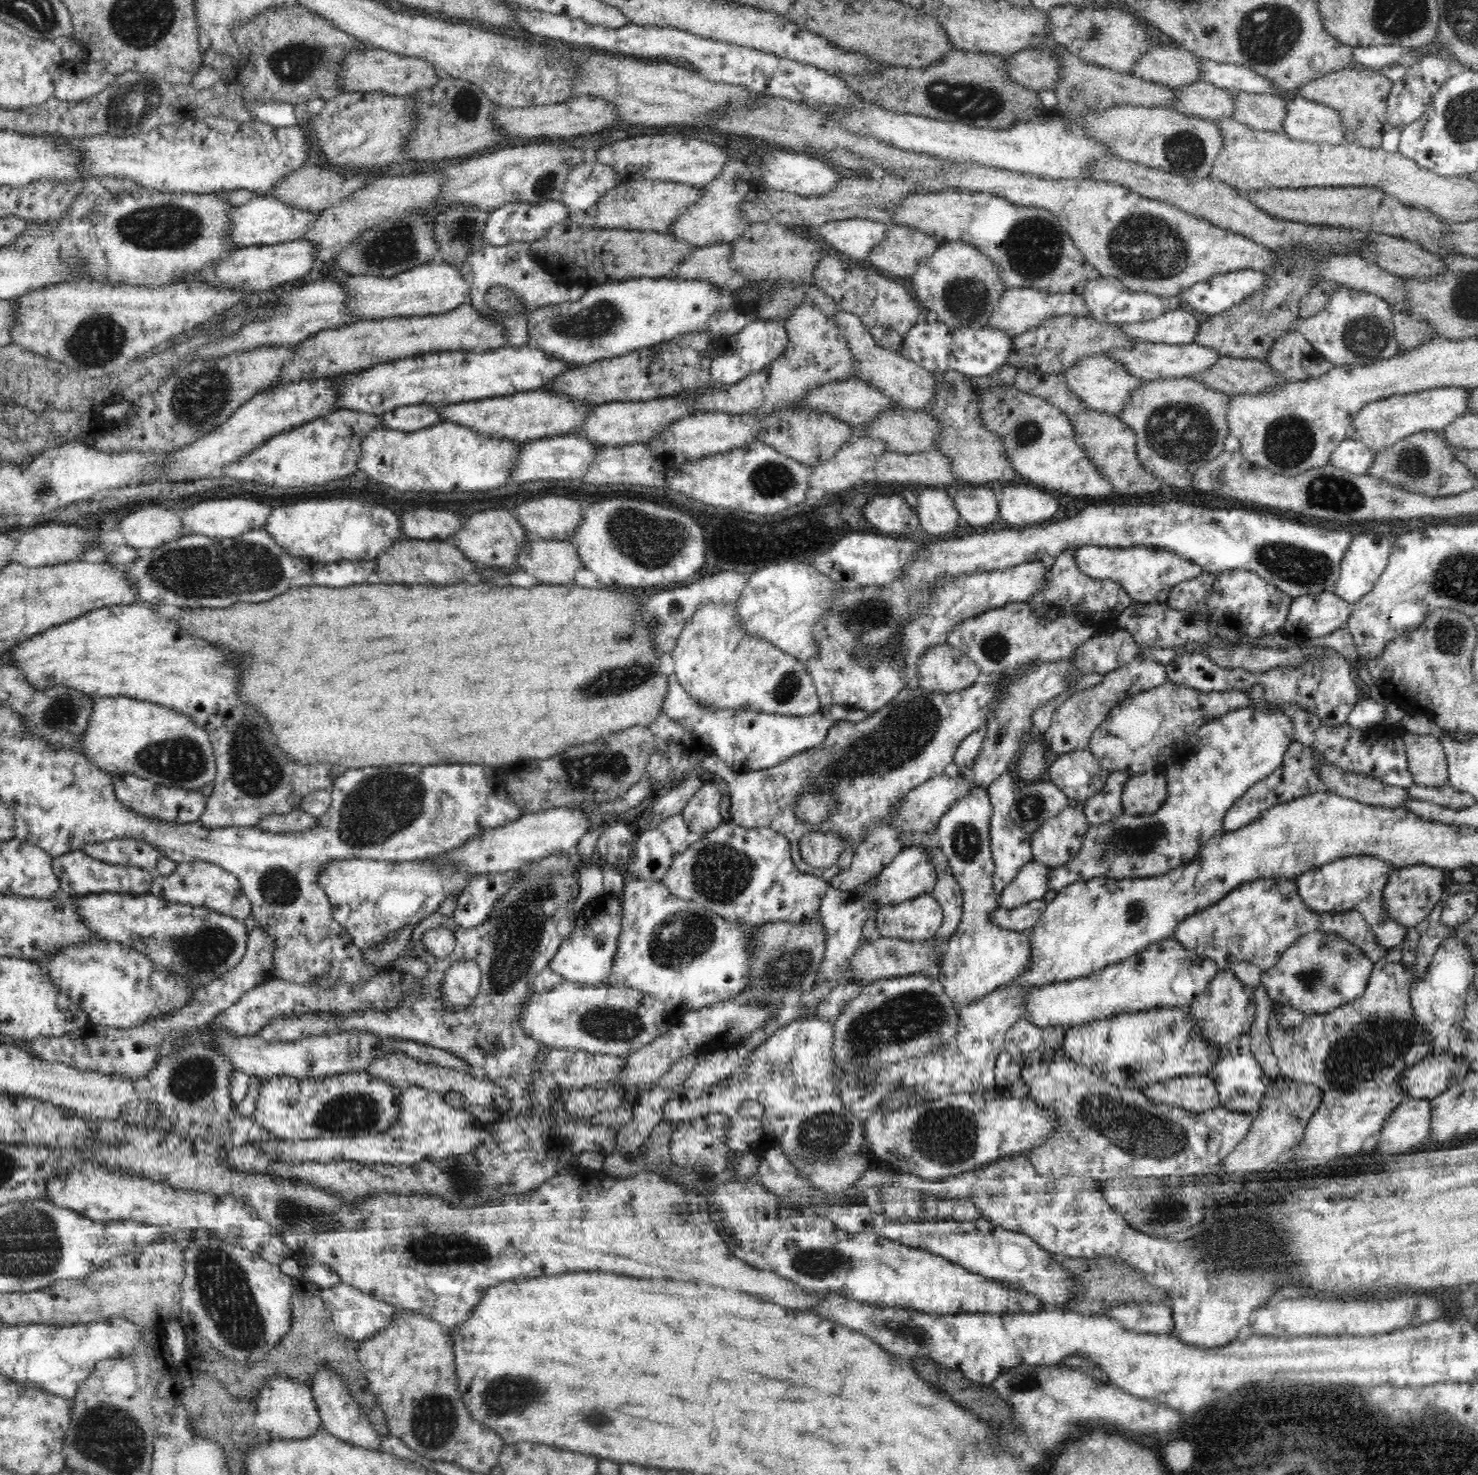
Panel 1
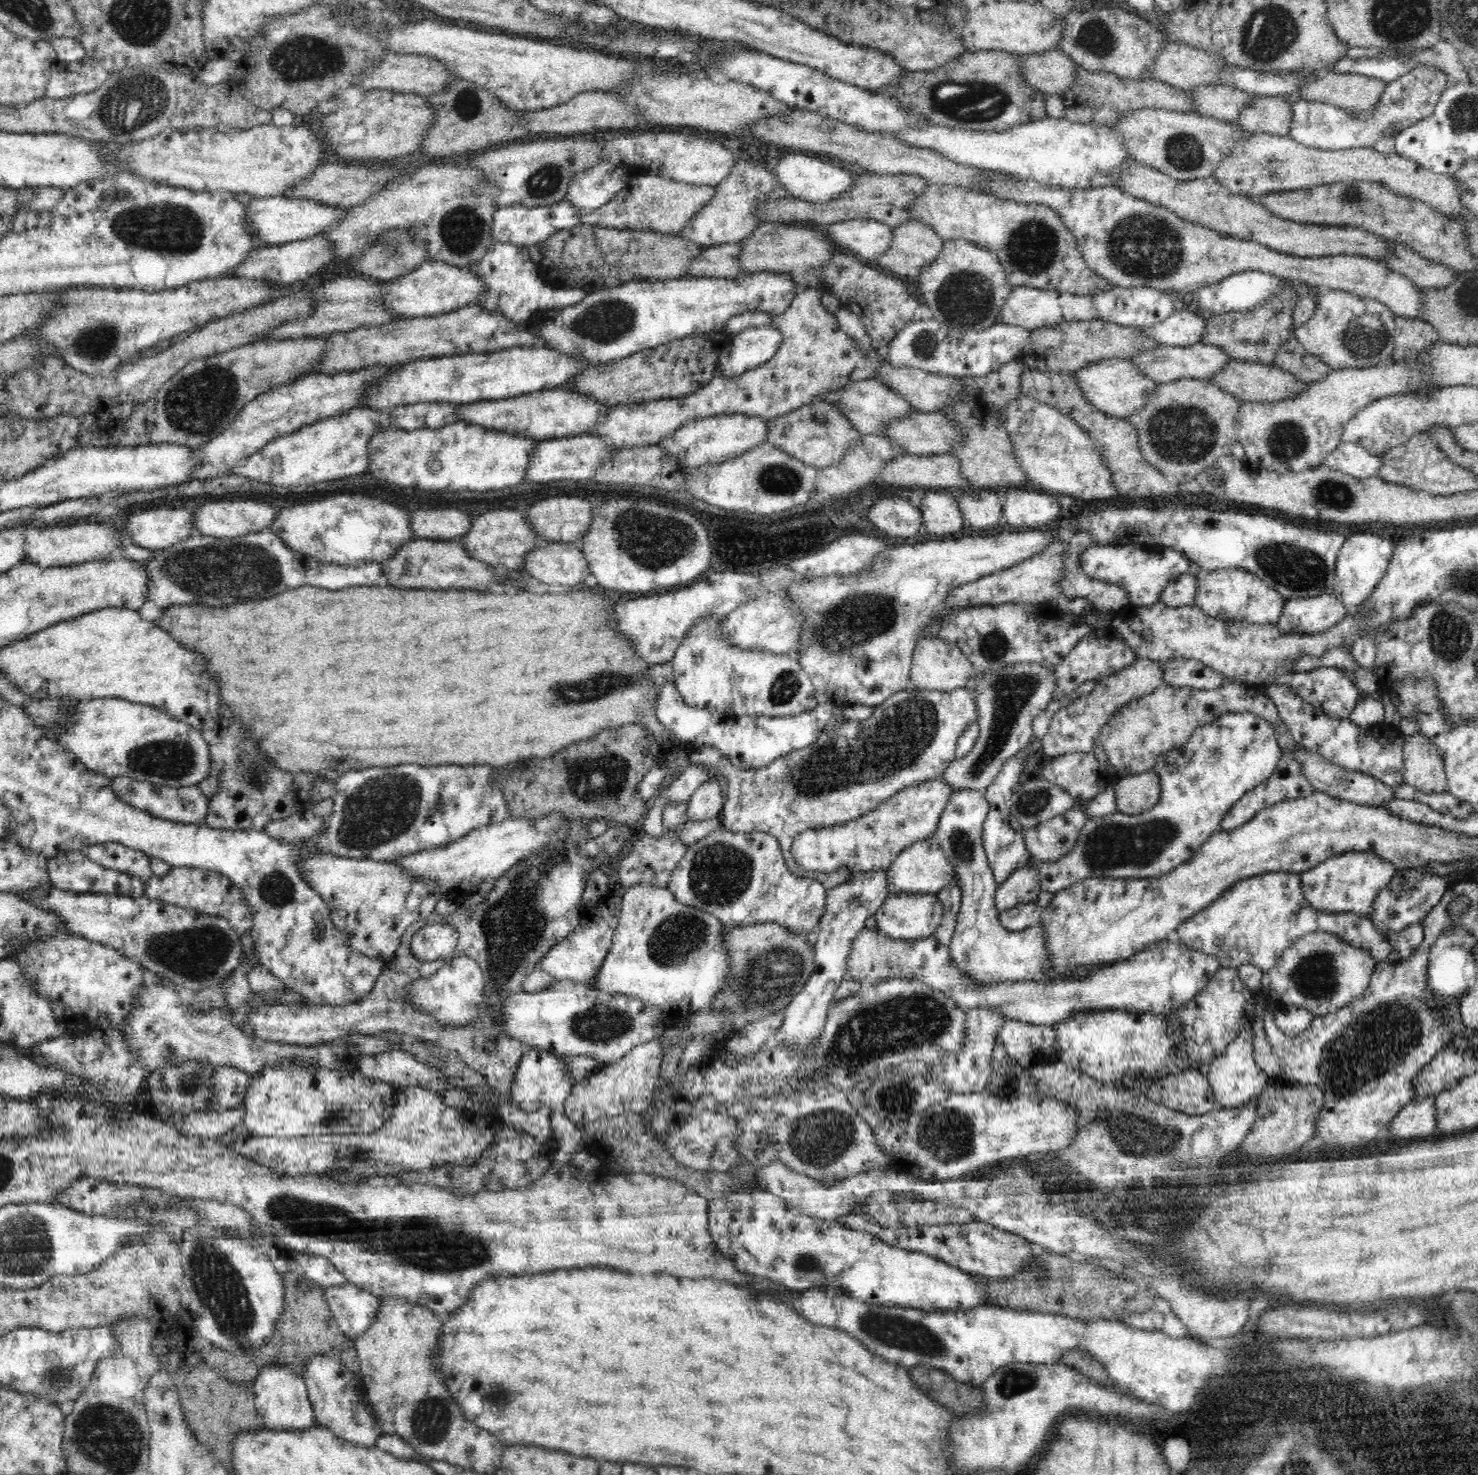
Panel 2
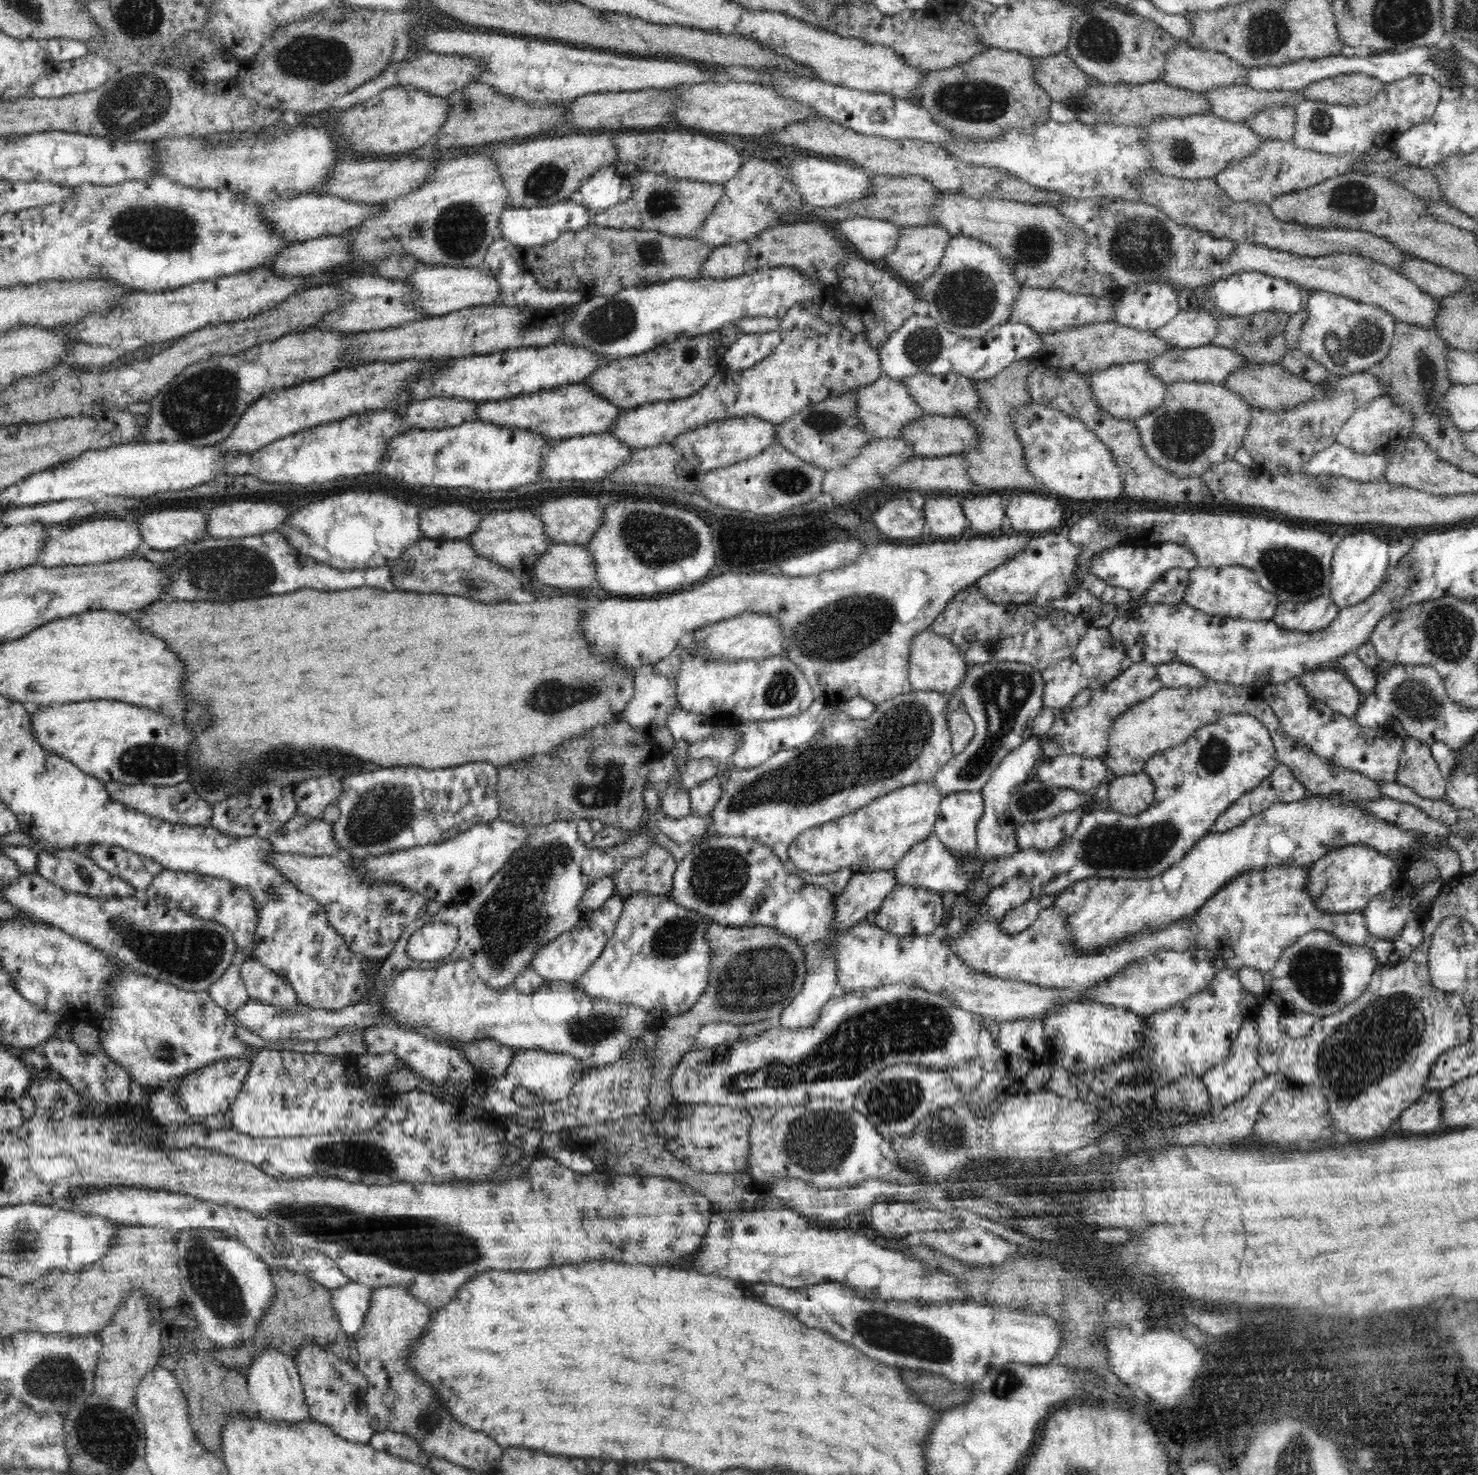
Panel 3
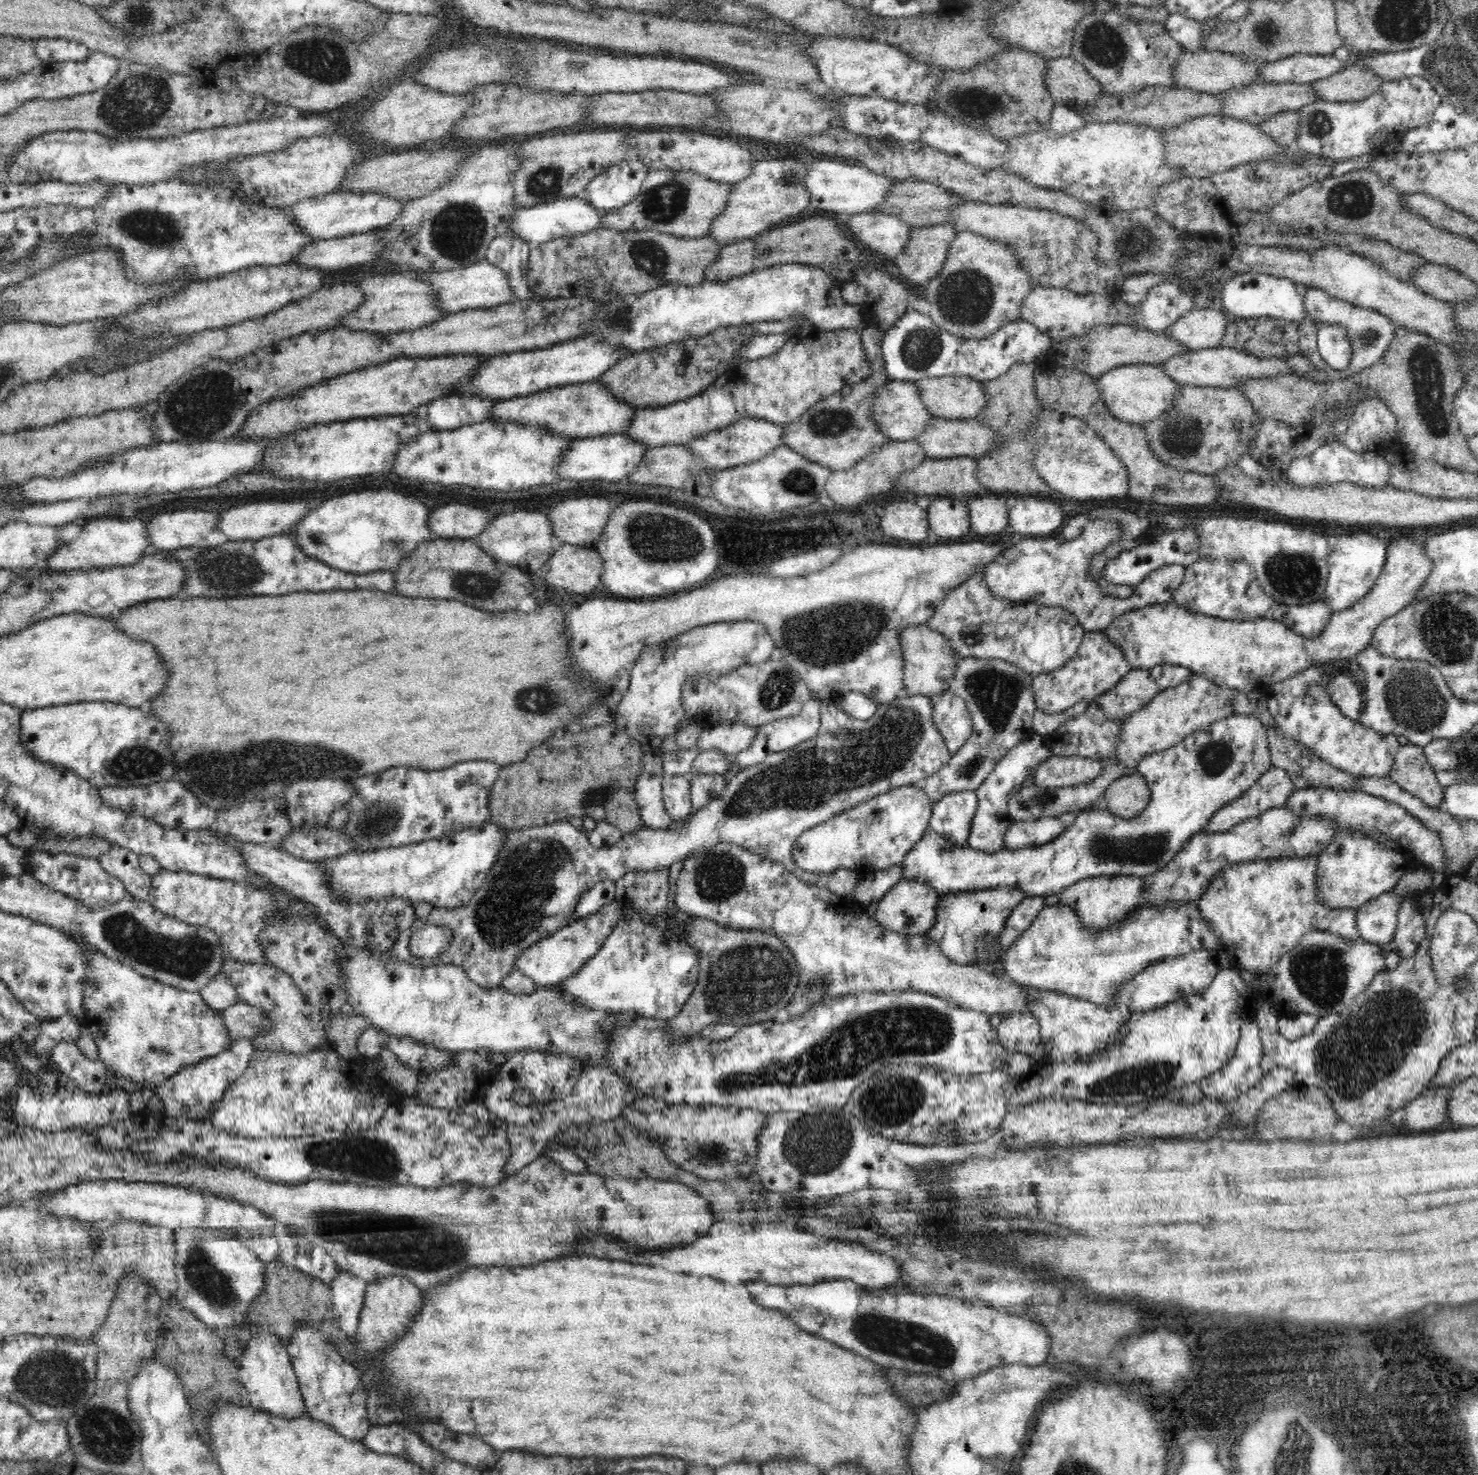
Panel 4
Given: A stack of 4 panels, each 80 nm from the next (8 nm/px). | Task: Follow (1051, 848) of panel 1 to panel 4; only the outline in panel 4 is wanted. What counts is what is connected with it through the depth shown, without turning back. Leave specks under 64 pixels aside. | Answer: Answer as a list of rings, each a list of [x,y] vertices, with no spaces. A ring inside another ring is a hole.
[[[1064,813],[1060,816],[1043,816],[1032,821],[1012,820],[1004,835],[1004,849],[1038,847],[1056,840],[1074,819],[1077,813]]]

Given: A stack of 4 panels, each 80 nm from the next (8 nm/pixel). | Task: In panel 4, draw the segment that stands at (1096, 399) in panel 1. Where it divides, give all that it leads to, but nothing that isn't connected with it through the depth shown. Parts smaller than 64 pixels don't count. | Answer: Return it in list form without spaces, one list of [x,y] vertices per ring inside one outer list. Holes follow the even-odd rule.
[[[1126,364],[1113,368],[1097,378],[1104,404],[1114,418],[1130,424],[1146,424],[1168,412],[1176,400],[1179,384],[1154,364]]]

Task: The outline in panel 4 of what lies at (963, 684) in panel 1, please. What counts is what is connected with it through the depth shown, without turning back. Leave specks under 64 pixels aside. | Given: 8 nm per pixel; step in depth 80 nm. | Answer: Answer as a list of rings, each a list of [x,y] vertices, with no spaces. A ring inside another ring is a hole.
[[[924,624],[900,630],[900,648],[904,663],[903,683],[908,697],[922,695],[930,698],[947,690],[958,658],[947,643],[942,634]]]

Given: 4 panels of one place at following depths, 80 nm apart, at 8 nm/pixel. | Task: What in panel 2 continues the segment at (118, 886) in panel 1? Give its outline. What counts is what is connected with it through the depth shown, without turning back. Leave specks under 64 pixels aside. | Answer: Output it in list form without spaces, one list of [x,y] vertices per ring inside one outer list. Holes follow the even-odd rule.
[[[72,851],[47,857],[47,871],[53,885],[75,893],[110,894],[139,897],[145,894],[145,884],[137,876],[122,874],[92,862],[92,866],[65,866],[66,856]]]

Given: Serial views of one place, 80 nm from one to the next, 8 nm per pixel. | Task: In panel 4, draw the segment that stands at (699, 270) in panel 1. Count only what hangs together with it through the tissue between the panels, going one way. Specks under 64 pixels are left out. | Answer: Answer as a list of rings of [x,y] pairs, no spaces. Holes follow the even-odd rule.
[[[754,238],[740,239],[721,247],[720,256],[706,268],[704,278],[726,281],[751,273],[755,268]]]

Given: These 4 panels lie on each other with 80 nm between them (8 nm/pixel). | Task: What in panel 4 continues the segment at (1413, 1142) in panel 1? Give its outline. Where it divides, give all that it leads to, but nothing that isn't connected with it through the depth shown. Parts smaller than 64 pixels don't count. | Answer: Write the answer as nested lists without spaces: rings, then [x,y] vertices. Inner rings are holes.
[[[1429,1084],[1405,1108],[1403,1121],[1412,1130],[1432,1132],[1446,1120],[1450,1088]]]

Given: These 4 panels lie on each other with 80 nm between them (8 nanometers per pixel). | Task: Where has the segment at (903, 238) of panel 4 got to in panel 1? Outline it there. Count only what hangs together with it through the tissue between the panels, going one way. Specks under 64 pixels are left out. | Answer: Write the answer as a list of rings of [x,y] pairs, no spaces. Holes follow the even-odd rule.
[[[851,219],[851,220],[834,220],[818,228],[819,232],[816,238],[820,238],[822,242],[826,242],[828,246],[832,246],[837,250],[837,255],[848,258],[856,258],[856,260],[866,260],[872,252],[874,246],[878,246],[884,238],[886,238],[888,225],[877,221],[867,219]]]

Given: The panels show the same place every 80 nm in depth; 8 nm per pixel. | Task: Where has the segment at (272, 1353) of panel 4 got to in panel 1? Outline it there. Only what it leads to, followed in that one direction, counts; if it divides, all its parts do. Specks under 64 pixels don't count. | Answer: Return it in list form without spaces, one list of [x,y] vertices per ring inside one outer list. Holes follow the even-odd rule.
[[[286,1375],[269,1378],[259,1390],[256,1401],[255,1428],[258,1432],[258,1438],[264,1443],[267,1443],[270,1437],[303,1439],[321,1428],[321,1420],[311,1387],[306,1382],[290,1379]]]

